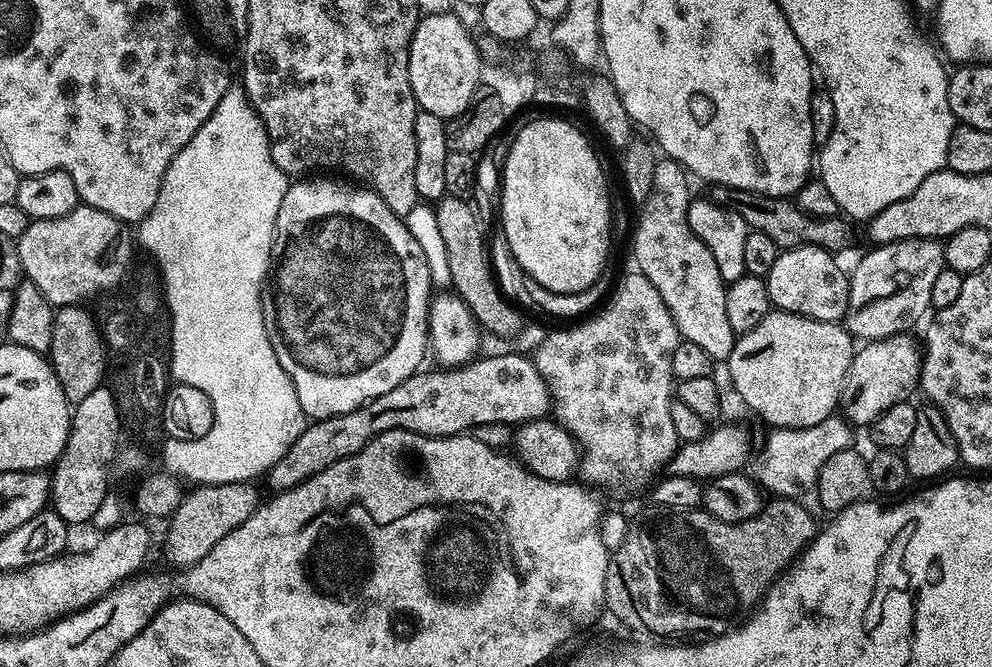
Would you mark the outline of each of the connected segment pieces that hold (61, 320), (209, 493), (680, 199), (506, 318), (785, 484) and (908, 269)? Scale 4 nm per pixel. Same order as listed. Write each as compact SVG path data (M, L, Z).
M60 306L55 309L55 314L50 363L62 386L62 394L66 394L69 405L75 406L86 398L86 394L94 394L94 390L105 383L106 345L101 339L101 329L98 324L96 328L84 306Z
M248 482L201 484L188 490L192 492L185 491L181 495L180 505L172 511L167 521L168 533L164 536L164 556L176 570L187 570L206 558L206 554L210 554L210 550L214 550L214 546L218 546L218 542L222 542L222 538L230 534L230 530L242 526L242 522L246 522L246 518L254 514L258 499L256 500L256 492L252 487Z
M667 158L657 159L654 166L654 182L650 194L645 198L640 212L640 225L636 228L636 237L632 240L632 252L636 255L635 267L650 282L654 282L654 288L658 294L662 294L662 300L670 310L674 322L678 326L681 337L697 346L702 346L706 354L710 354L713 362L727 361L728 355L734 350L738 333L730 330L730 322L726 315L726 294L727 287L718 274L718 265L714 263L714 258L706 246L702 246L702 238L694 234L688 225L688 193L689 173L683 164L678 160Z
M446 194L435 205L435 210L438 231L442 233L442 242L446 246L446 266L450 266L450 284L455 295L468 307L472 317L487 335L489 332L492 336L519 336L526 323L525 317L520 317L519 310L500 293L496 285L496 276L492 273L492 256L488 253L484 228L476 208L467 200Z
M830 415L808 428L779 428L769 431L762 448L753 455L750 474L759 487L783 499L797 500L810 510L819 507L817 478L826 459L839 450L851 447L851 427L837 415Z
M895 240L871 250L857 262L856 269L851 269L848 310L842 321L860 342L898 336L907 333L911 324L923 321L924 311L930 308L930 289L946 266L940 240Z

